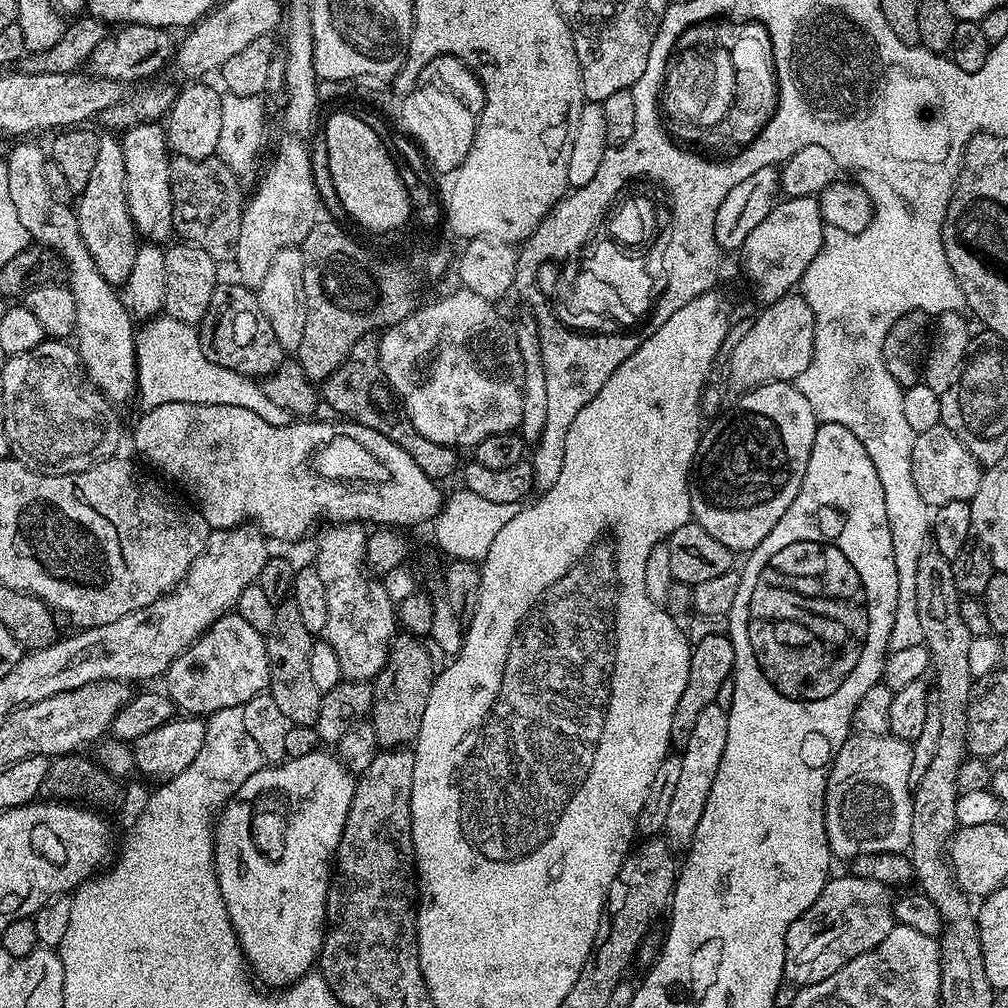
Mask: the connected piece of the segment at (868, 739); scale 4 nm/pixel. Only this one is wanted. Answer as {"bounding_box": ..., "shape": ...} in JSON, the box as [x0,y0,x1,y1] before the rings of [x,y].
{"bounding_box":[824,735,912,862],"shape":[[[849,735],[828,772],[824,791],[826,838],[837,861],[851,862],[862,854],[907,853],[910,846],[912,746],[897,736]]]}

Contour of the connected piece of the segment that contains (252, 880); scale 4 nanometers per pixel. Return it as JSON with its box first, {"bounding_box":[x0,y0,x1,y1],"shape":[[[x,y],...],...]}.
{"bounding_box":[214,750,356,990],"shape":[[[317,750],[306,754],[302,758],[293,760],[285,759],[283,762],[265,766],[250,774],[242,786],[228,799],[219,813],[214,825],[214,839],[216,841],[216,873],[218,874],[218,886],[222,890],[222,898],[226,902],[226,910],[230,922],[234,926],[237,938],[240,939],[240,946],[244,950],[245,959],[250,961],[251,971],[255,979],[261,985],[272,990],[287,988],[295,980],[300,980],[313,971],[314,965],[320,958],[320,947],[324,941],[324,929],[328,914],[328,886],[330,877],[334,871],[336,851],[342,838],[342,830],[346,826],[346,818],[350,814],[350,802],[354,798],[356,780],[353,773],[344,767],[340,757],[328,750]]]}

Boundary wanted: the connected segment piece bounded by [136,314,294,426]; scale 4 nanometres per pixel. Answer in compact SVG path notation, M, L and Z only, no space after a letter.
M166 314L147 321L137 331L136 396L144 410L166 406L166 402L194 402L210 406L242 406L254 410L254 414L258 414L262 422L270 422L270 426L286 426L294 420L292 413L266 398L253 377L239 376L234 370L219 368L210 362L200 345L199 331Z

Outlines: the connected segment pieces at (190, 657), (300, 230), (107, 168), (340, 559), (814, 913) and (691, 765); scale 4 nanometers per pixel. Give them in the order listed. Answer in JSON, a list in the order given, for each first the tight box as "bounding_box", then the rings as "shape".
[{"bounding_box":[166,614,270,718],"shape":[[[235,614],[218,618],[168,667],[166,693],[169,699],[181,713],[192,718],[207,718],[227,708],[243,708],[250,698],[261,695],[268,686],[270,662],[265,639],[265,633],[254,630],[246,618]]]},{"bounding_box":[234,134,322,290],"shape":[[[288,134],[285,137],[285,140],[277,146],[268,169],[261,174],[260,181],[256,184],[256,193],[247,199],[242,214],[242,230],[238,230],[234,265],[236,264],[236,272],[240,275],[237,276],[239,283],[253,290],[262,286],[262,281],[266,279],[266,273],[274,263],[274,258],[278,258],[278,250],[299,246],[306,238],[306,234],[310,234],[310,230],[318,222],[319,216],[316,215],[321,215],[322,212],[318,189],[314,182],[314,170],[311,169],[310,148],[300,141],[303,139],[299,135]]]},{"bounding_box":[74,134,138,286],"shape":[[[104,134],[100,136],[94,170],[86,182],[86,190],[79,193],[74,211],[78,218],[78,230],[82,230],[82,242],[86,242],[86,250],[90,250],[90,258],[94,258],[94,266],[98,266],[98,274],[102,274],[102,278],[106,278],[106,282],[110,282],[114,286],[122,286],[130,278],[130,269],[134,266],[138,233],[132,225],[130,210],[126,202],[126,158],[122,155],[119,135]]]},{"bounding_box":[314,522,398,682],"shape":[[[336,522],[316,540],[316,560],[314,567],[318,570],[318,578],[322,578],[326,585],[326,603],[330,615],[326,617],[328,631],[326,639],[330,646],[334,646],[334,654],[338,654],[338,666],[342,666],[342,677],[346,680],[363,680],[371,682],[382,670],[388,657],[394,637],[398,632],[394,596],[383,588],[381,581],[371,575],[365,565],[368,532],[360,522]]]},{"bounding_box":[784,874,894,986],"shape":[[[851,874],[833,875],[822,894],[792,925],[786,934],[784,979],[797,986],[822,982],[846,962],[866,950],[874,950],[894,926],[893,889],[882,882],[870,882]]]},{"bounding_box":[663,704,727,849],"shape":[[[711,704],[702,710],[702,714],[698,714],[698,722],[687,744],[683,745],[680,756],[682,775],[678,778],[674,798],[670,798],[670,814],[666,814],[663,831],[673,849],[687,849],[694,838],[694,830],[698,830],[702,810],[706,810],[706,798],[710,798],[710,786],[714,786],[714,774],[718,774],[718,762],[722,762],[722,750],[726,750],[727,729],[727,708]]]}]

